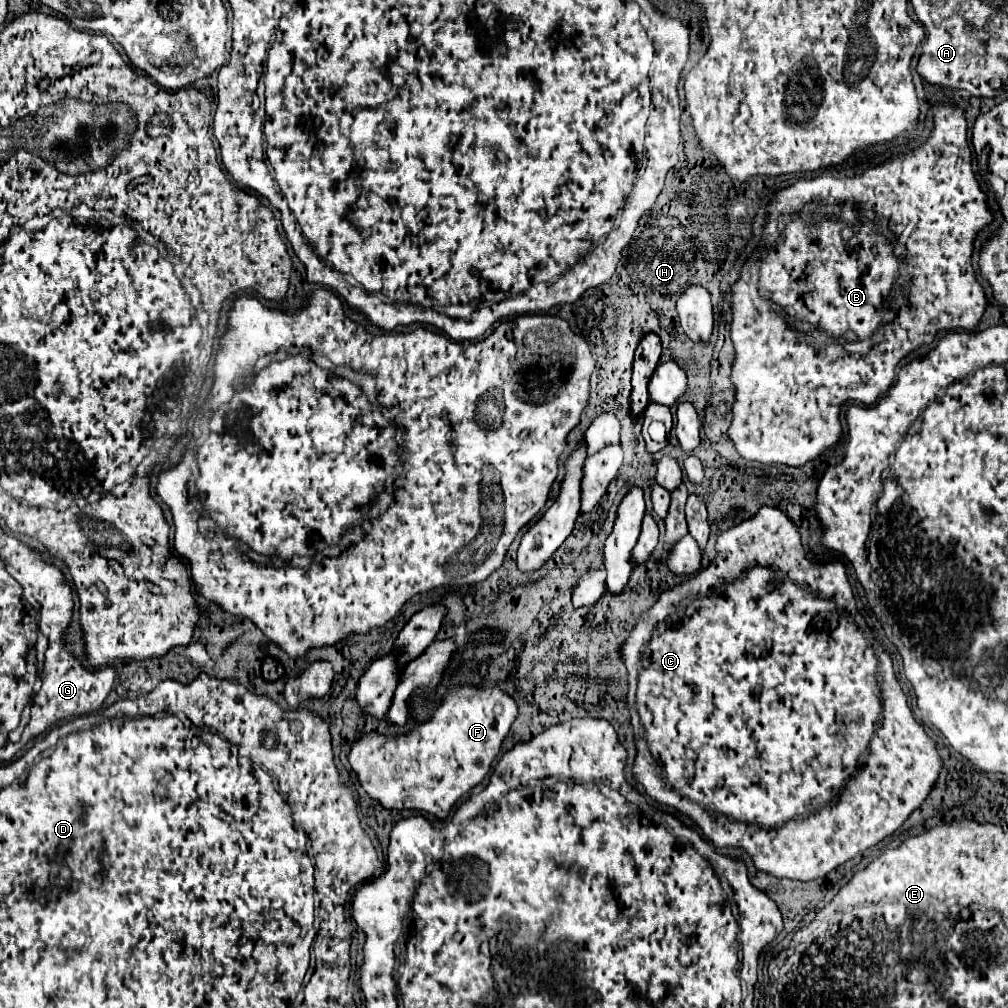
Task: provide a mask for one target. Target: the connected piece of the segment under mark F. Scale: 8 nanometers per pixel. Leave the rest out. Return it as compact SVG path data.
M452 688L432 720L408 736L388 740L380 734L368 734L354 742L350 766L368 796L384 808L424 810L446 818L458 796L472 790L490 772L516 714L516 702L500 688Z

